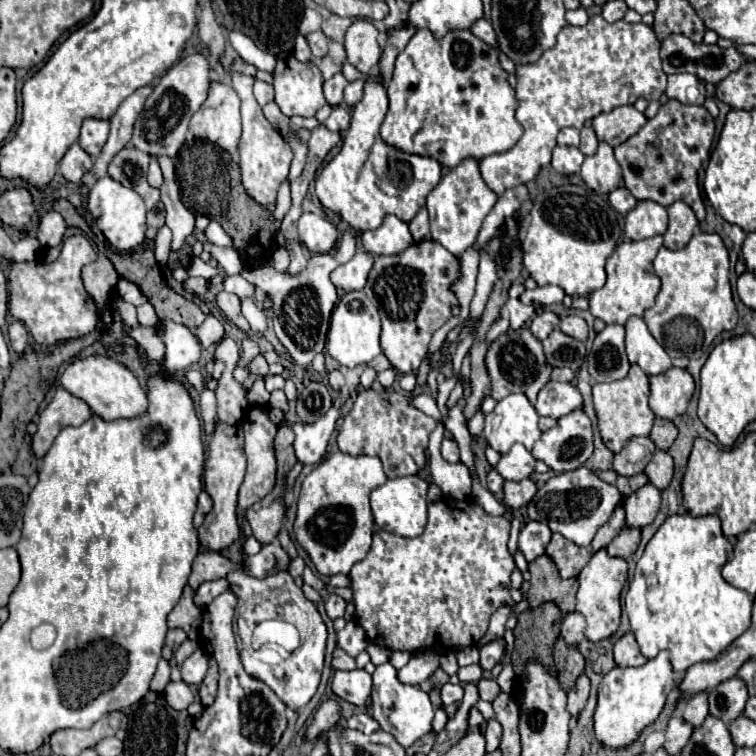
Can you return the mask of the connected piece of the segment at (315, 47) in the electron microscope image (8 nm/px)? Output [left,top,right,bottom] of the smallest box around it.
[306,31,328,59]

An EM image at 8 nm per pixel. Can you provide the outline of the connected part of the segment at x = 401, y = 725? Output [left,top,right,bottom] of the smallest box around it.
[372,663,434,749]

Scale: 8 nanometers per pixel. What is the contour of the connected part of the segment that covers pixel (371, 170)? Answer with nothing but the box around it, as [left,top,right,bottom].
[316,77,442,231]

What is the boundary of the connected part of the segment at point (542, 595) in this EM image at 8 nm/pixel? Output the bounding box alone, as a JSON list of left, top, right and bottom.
[526,555,578,613]

